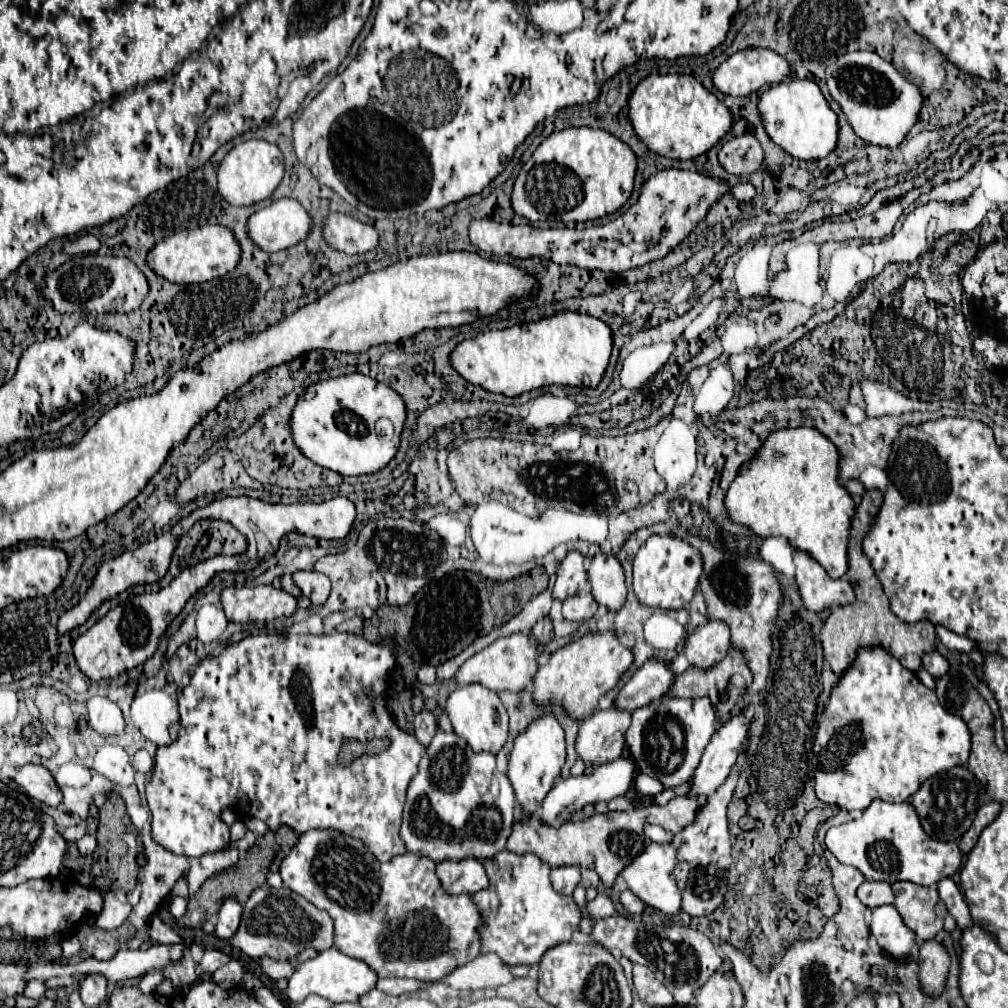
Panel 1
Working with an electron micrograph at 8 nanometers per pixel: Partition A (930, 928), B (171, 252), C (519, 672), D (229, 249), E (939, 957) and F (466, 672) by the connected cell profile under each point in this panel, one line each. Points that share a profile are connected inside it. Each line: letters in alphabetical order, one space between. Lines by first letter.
A
B D
C F
E

